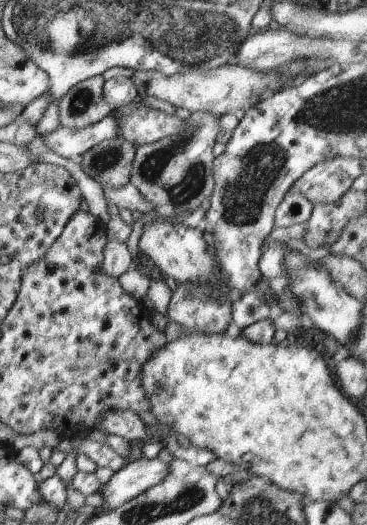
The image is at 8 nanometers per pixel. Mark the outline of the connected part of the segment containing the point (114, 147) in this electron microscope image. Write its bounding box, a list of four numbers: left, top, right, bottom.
[77,135,135,188]

